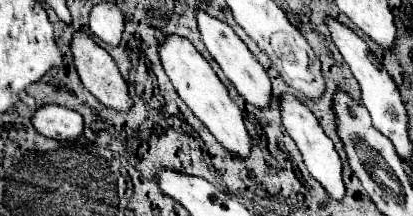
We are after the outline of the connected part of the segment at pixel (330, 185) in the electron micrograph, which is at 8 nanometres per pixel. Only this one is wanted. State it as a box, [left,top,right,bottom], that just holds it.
[279,93,345,199]

